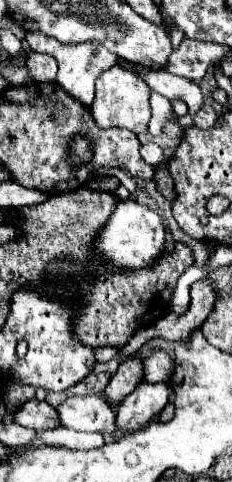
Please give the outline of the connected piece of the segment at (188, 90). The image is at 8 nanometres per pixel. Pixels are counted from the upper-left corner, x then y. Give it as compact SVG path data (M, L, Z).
M152 69L148 75L142 77L154 91L158 91L160 95L164 95L166 99L174 99L174 97L182 97L186 101L186 105L190 107L188 116L183 116L178 119L179 124L184 128L194 126L192 113L200 109L202 105L202 93L200 87L184 77L176 77L170 75L164 69Z

